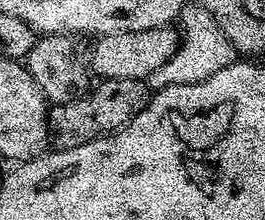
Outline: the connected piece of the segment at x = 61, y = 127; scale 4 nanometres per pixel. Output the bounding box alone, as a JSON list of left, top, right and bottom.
[48,78,149,150]

